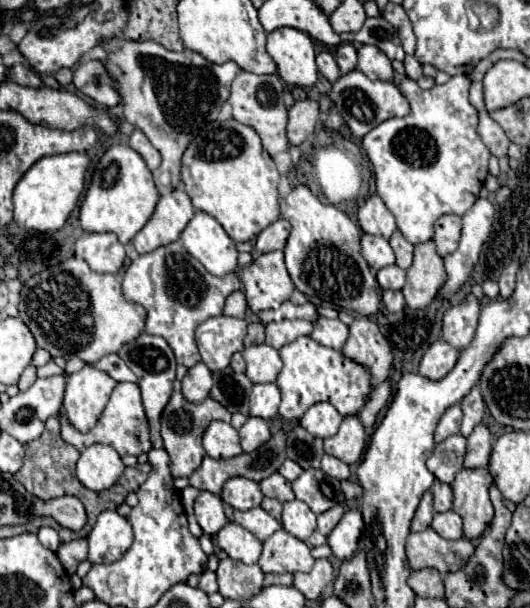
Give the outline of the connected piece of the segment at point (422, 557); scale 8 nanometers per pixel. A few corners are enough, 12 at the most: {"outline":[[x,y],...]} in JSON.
{"outline":[[432,527],[410,533],[410,569],[458,571],[470,559],[468,539],[448,541]]}

